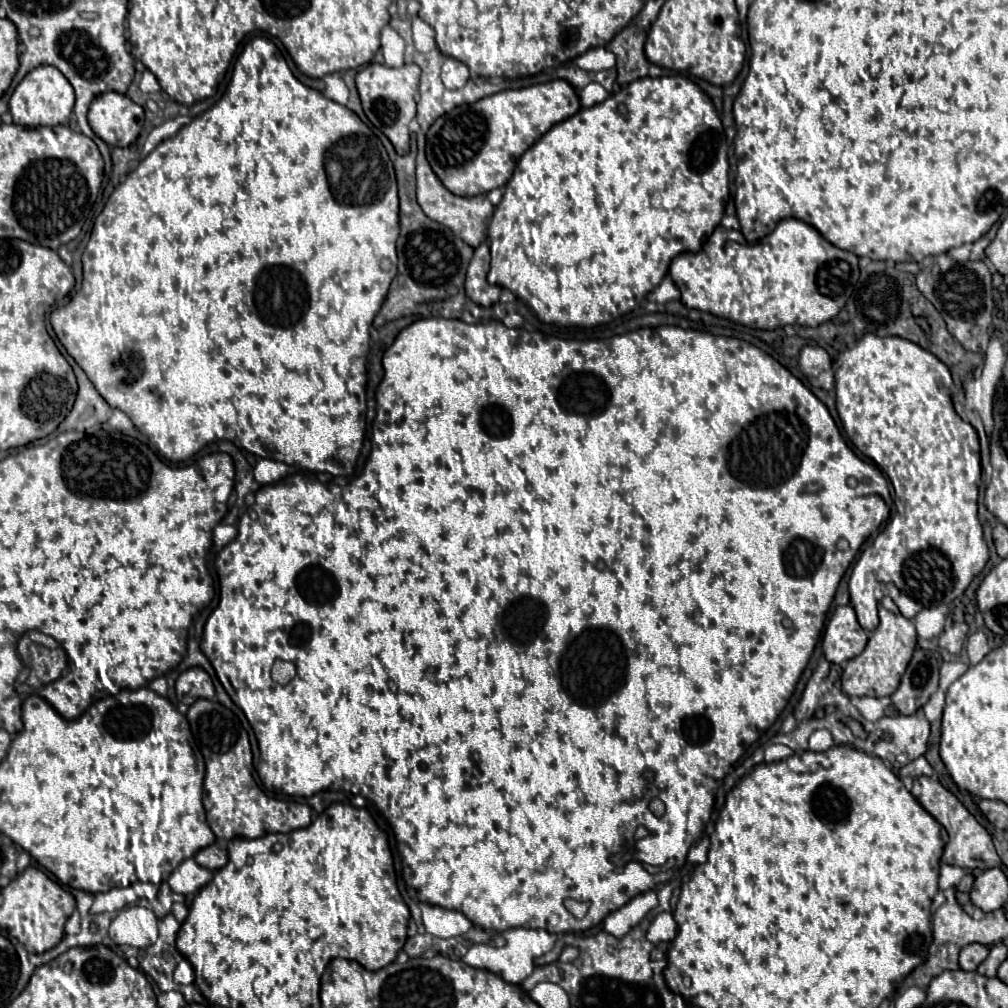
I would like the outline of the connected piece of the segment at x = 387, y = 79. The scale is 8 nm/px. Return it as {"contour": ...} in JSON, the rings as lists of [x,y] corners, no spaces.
{"contour":[[[370,63],[356,75],[356,87],[366,117],[392,141],[398,155],[406,155],[410,151],[410,123],[416,117],[418,79],[420,79],[420,67],[414,63],[398,69],[380,63]]]}

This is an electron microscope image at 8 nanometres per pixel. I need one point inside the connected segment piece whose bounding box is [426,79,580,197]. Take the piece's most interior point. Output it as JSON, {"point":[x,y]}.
{"point":[474,149]}

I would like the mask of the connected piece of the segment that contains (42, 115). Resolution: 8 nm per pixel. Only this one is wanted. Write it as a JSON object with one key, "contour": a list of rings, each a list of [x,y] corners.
{"contour":[[[40,65],[32,69],[14,89],[10,97],[10,113],[16,125],[40,127],[40,125],[66,125],[74,109],[74,89],[70,81],[52,65]]]}

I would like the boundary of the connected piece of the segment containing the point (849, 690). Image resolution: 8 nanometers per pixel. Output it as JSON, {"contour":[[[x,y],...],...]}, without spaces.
{"contour":[[[884,597],[878,603],[878,613],[880,613],[880,625],[876,627],[876,631],[872,633],[872,637],[868,639],[866,649],[848,661],[848,665],[844,667],[842,673],[842,691],[848,697],[864,697],[864,695],[874,695],[874,697],[886,697],[892,695],[898,685],[900,679],[912,659],[912,653],[916,649],[916,629],[914,623],[910,619],[906,619],[898,607],[894,605],[894,601],[890,597]]]}

